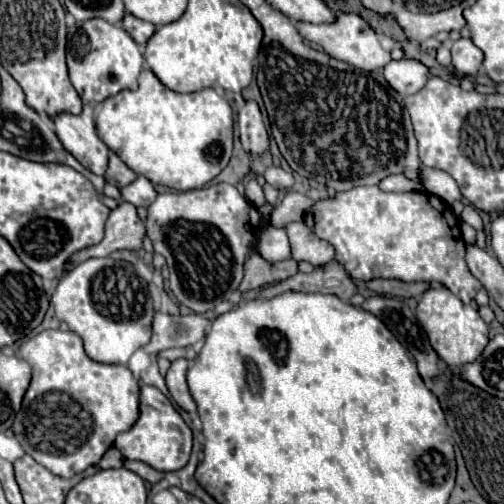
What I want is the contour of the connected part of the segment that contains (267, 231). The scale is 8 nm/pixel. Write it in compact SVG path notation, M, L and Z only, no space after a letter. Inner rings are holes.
M266 225L260 231L260 241L258 241L258 251L266 261L284 261L288 259L288 235L284 229Z

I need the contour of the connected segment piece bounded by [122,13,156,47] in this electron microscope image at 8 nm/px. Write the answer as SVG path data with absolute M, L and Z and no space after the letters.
M130 13L124 17L122 27L128 31L128 35L130 35L140 47L144 47L144 45L148 43L148 39L156 33L156 27L154 27L152 23L142 21L142 19L138 19L138 17L132 17Z

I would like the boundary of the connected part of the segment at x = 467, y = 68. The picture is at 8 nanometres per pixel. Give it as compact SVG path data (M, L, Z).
M458 39L452 45L452 65L458 73L476 75L482 65L484 53L472 43L472 39Z

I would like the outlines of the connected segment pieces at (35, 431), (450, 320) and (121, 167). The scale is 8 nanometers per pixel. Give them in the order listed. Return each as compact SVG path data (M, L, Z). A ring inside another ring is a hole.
M60 329L42 331L36 337L32 337L30 341L20 345L18 357L24 359L32 367L32 383L24 395L22 409L14 419L12 431L18 439L18 443L22 445L22 449L32 459L36 459L40 465L44 465L48 471L52 471L54 475L68 479L76 473L82 473L86 467L96 465L102 459L102 455L114 445L114 439L118 437L118 433L132 429L134 423L138 421L138 417L140 417L140 383L138 383L138 379L132 375L132 371L126 365L106 365L106 363L92 361L84 351L82 337L76 335L74 331L60 331ZM116 391L132 391L128 395L134 395L134 391L136 391L138 409L132 411L130 407L134 403L124 401L122 395L118 395ZM112 397L118 397L120 403L114 403Z
M446 287L428 289L422 295L422 299L418 301L416 317L422 325L422 329L426 331L432 349L450 367L466 365L466 363L476 361L480 357L480 353L484 351L484 347L488 345L488 325L482 321L478 311L472 309L470 305L466 307L460 301L460 297L450 293Z
M110 153L110 165L108 165L108 171L104 175L104 179L112 185L116 185L118 189L130 185L132 181L136 181L136 173L132 173L132 169L116 155L116 153Z

